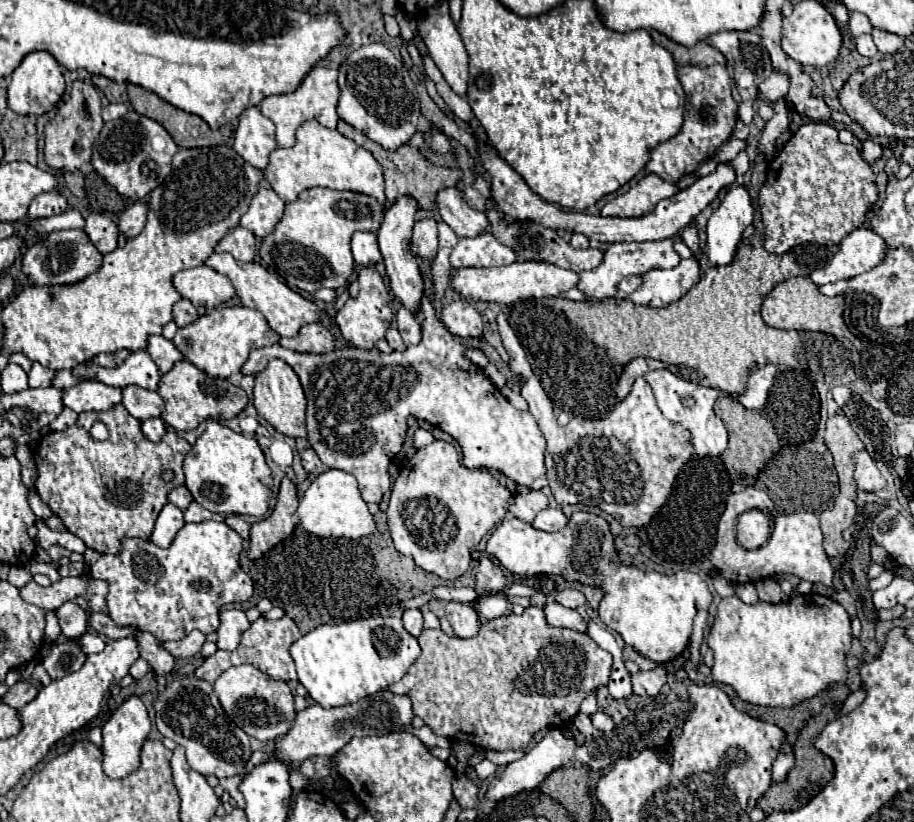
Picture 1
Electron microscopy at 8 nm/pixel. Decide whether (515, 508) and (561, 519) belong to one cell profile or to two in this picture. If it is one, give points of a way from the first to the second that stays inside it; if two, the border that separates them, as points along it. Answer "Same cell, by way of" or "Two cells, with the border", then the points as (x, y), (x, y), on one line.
Two cells, with the border (531, 523), (536, 518), (536, 515), (540, 511), (542, 511), (542, 509), (547, 509), (549, 507)

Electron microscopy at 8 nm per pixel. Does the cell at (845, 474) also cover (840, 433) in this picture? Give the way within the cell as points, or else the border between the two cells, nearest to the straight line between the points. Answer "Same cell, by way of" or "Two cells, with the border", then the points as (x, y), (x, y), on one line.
Same cell, by way of (843, 454)

